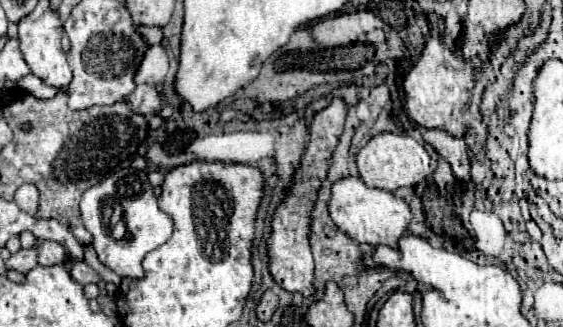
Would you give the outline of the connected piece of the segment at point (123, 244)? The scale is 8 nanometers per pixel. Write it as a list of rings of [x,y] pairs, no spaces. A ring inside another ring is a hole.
[[[133,167],[119,169],[99,185],[85,191],[79,203],[79,211],[85,229],[93,235],[93,247],[99,255],[99,261],[121,277],[141,279],[141,275],[145,275],[141,267],[143,257],[163,245],[173,233],[173,221],[157,207],[157,199],[153,195],[153,187],[147,179],[147,173],[137,171]],[[117,207],[121,207],[123,223],[123,233],[119,235],[115,233],[117,227],[111,227],[111,215]]]

